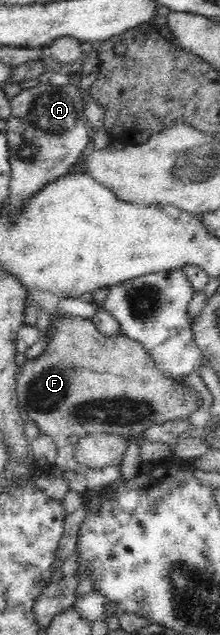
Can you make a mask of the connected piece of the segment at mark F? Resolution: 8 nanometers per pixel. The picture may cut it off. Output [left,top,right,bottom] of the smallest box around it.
[18,316,203,446]

